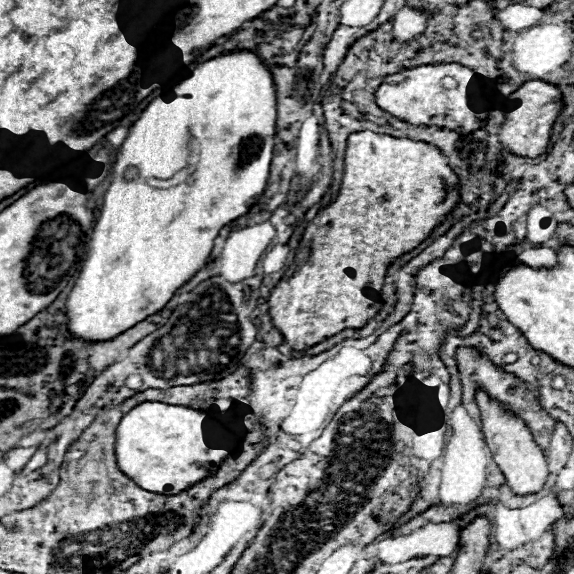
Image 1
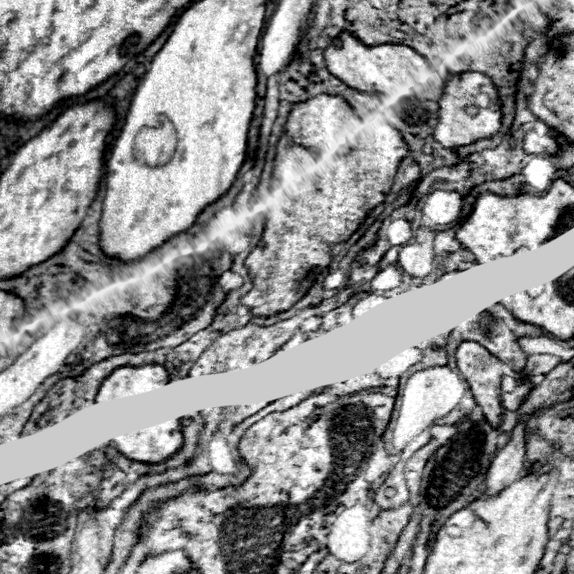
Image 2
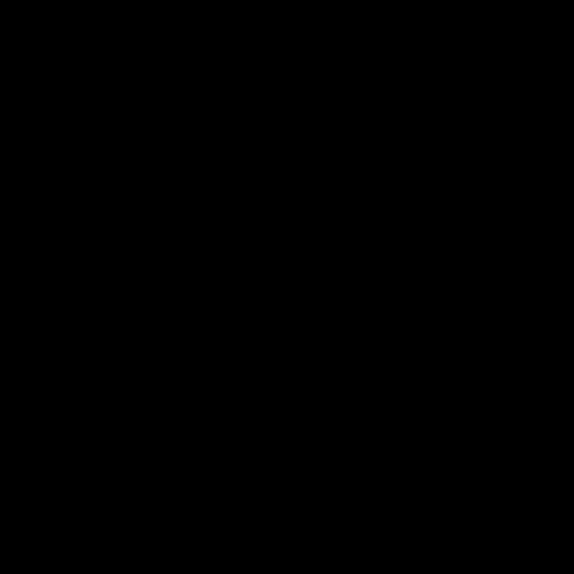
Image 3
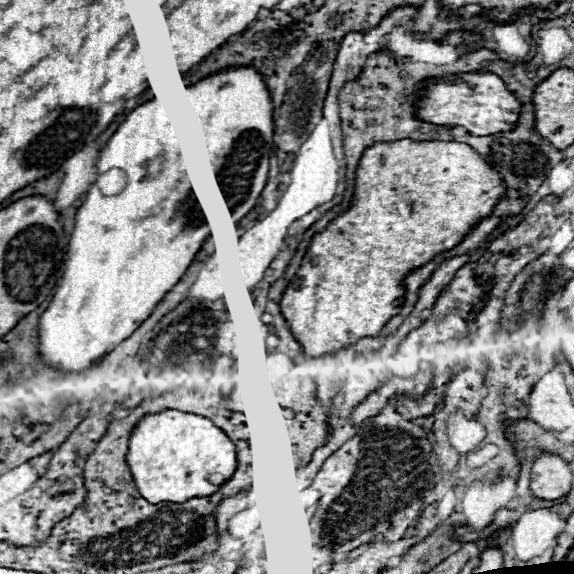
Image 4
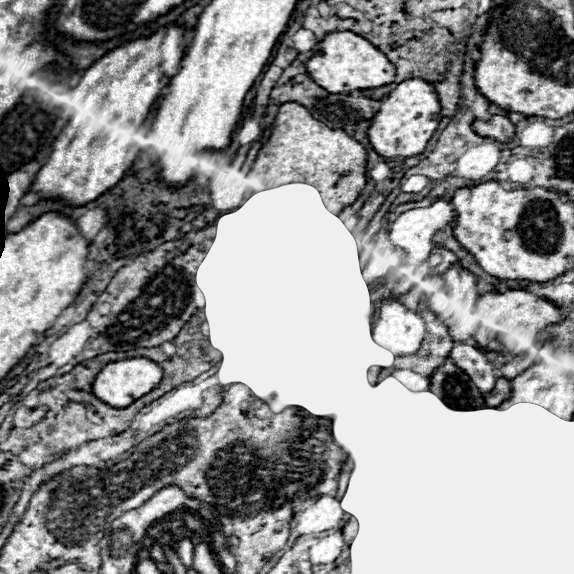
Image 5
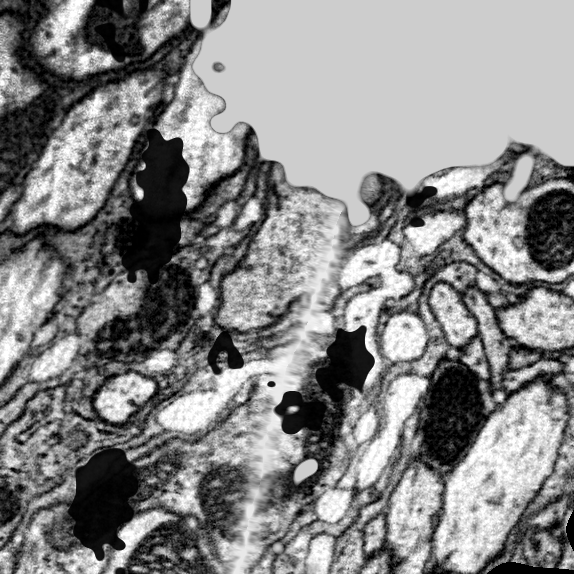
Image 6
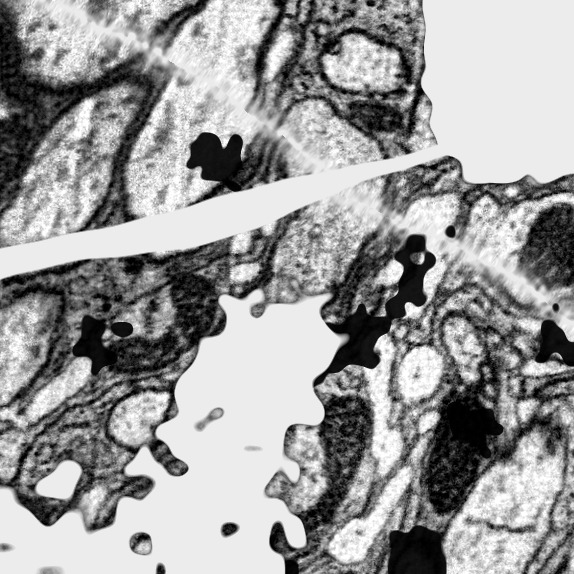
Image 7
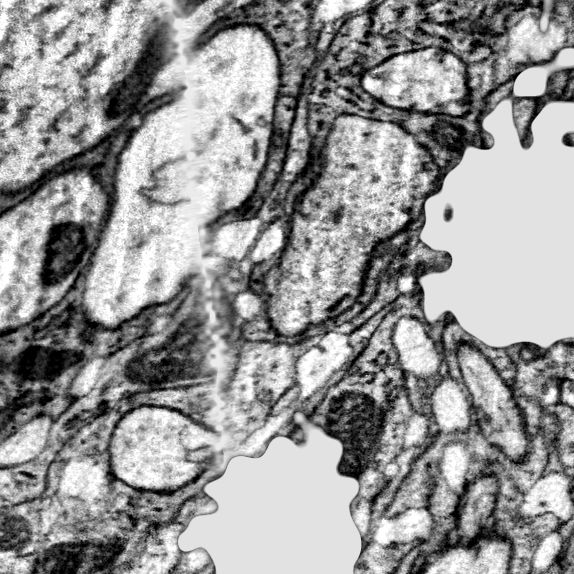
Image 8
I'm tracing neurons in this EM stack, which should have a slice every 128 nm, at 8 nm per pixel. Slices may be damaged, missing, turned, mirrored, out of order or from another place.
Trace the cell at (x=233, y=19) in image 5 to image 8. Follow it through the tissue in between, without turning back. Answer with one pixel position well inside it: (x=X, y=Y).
(x=148, y=250)

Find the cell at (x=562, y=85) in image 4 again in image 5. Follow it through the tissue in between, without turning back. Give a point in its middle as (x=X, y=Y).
(x=406, y=120)

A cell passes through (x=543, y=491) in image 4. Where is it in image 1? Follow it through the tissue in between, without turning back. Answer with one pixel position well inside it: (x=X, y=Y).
(x=524, y=465)

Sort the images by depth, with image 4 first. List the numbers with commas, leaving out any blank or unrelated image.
4, 1, 8, 2, 7, 6, 5

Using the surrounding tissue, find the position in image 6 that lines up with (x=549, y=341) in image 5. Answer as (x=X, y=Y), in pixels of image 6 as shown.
(x=558, y=335)

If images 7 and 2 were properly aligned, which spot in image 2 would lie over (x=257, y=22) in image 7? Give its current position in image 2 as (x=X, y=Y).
(x=251, y=16)

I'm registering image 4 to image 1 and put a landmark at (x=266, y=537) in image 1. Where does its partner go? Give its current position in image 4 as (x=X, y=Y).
(x=250, y=542)

